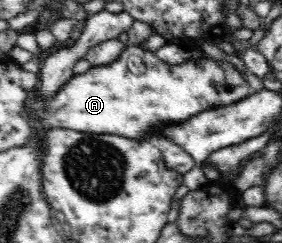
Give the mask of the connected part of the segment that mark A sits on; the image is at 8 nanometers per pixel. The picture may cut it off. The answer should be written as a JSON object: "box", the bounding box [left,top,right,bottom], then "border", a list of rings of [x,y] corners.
{"box":[23,44,254,140],"border":[[[128,44],[121,52],[121,56],[108,65],[92,66],[84,73],[73,74],[67,82],[59,86],[59,90],[51,98],[42,96],[40,89],[37,88],[33,90],[31,98],[27,98],[27,102],[23,103],[25,111],[28,111],[29,125],[33,130],[64,128],[84,133],[117,134],[141,140],[147,132],[161,128],[163,124],[187,120],[203,110],[233,104],[254,92],[241,71],[224,59],[217,61],[206,55],[196,59],[187,58],[182,63],[169,64],[155,57],[153,51],[140,45]]]}

